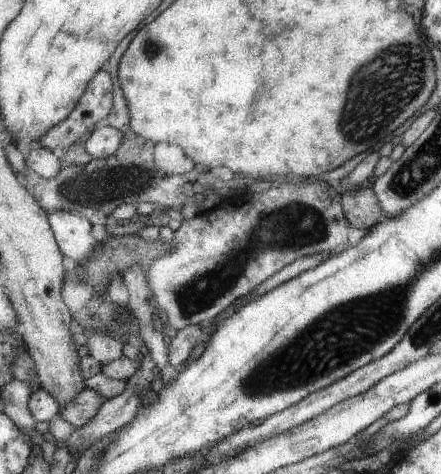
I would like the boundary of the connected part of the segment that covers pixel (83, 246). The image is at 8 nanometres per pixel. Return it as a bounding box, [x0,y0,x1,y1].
[49,210,100,265]

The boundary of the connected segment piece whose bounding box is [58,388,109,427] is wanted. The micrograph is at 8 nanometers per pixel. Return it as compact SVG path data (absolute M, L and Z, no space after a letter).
M86 388L79 394L77 400L73 400L71 404L67 404L63 410L60 410L58 417L74 427L85 426L99 414L106 400L109 398L105 398L98 390Z

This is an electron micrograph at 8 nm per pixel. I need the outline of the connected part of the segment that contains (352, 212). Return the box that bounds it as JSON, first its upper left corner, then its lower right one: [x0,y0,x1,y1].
[342,183,386,230]

